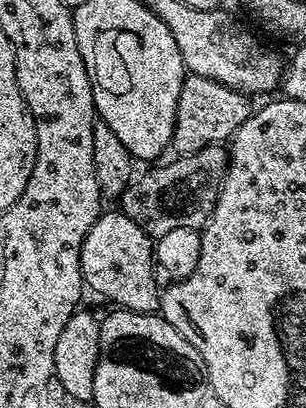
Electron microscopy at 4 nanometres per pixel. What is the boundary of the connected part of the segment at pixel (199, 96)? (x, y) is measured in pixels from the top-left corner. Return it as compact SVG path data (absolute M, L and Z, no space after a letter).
M188 73L183 79L183 87L177 100L175 131L171 137L170 149L182 156L206 146L226 143L253 113L251 102L252 99L239 90L217 84L217 80L209 80L205 76Z

